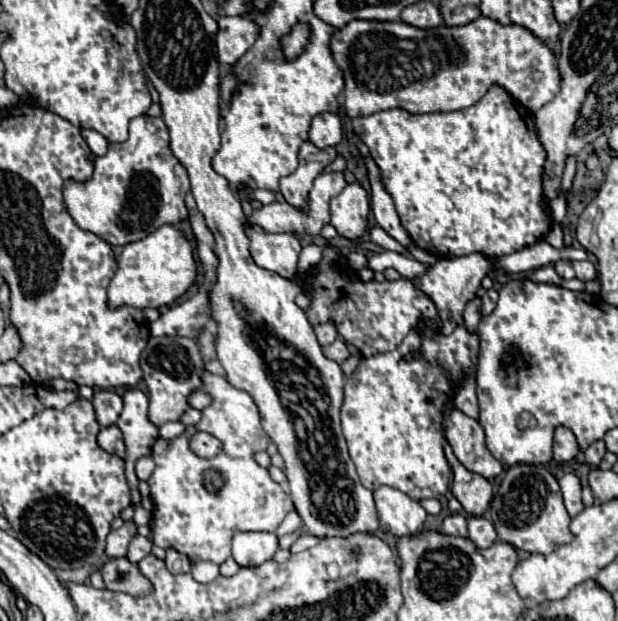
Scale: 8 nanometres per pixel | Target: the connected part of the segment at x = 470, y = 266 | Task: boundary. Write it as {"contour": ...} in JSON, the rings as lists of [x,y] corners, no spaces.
{"contour":[[[467,254],[467,256],[459,256],[451,260],[445,258],[429,266],[429,270],[421,278],[413,280],[415,286],[421,288],[435,302],[439,316],[443,320],[443,328],[441,328],[443,334],[451,334],[455,326],[461,322],[465,304],[475,296],[477,288],[481,286],[481,280],[489,274],[489,270],[493,270],[493,262],[495,258],[483,258],[483,254]]]}

